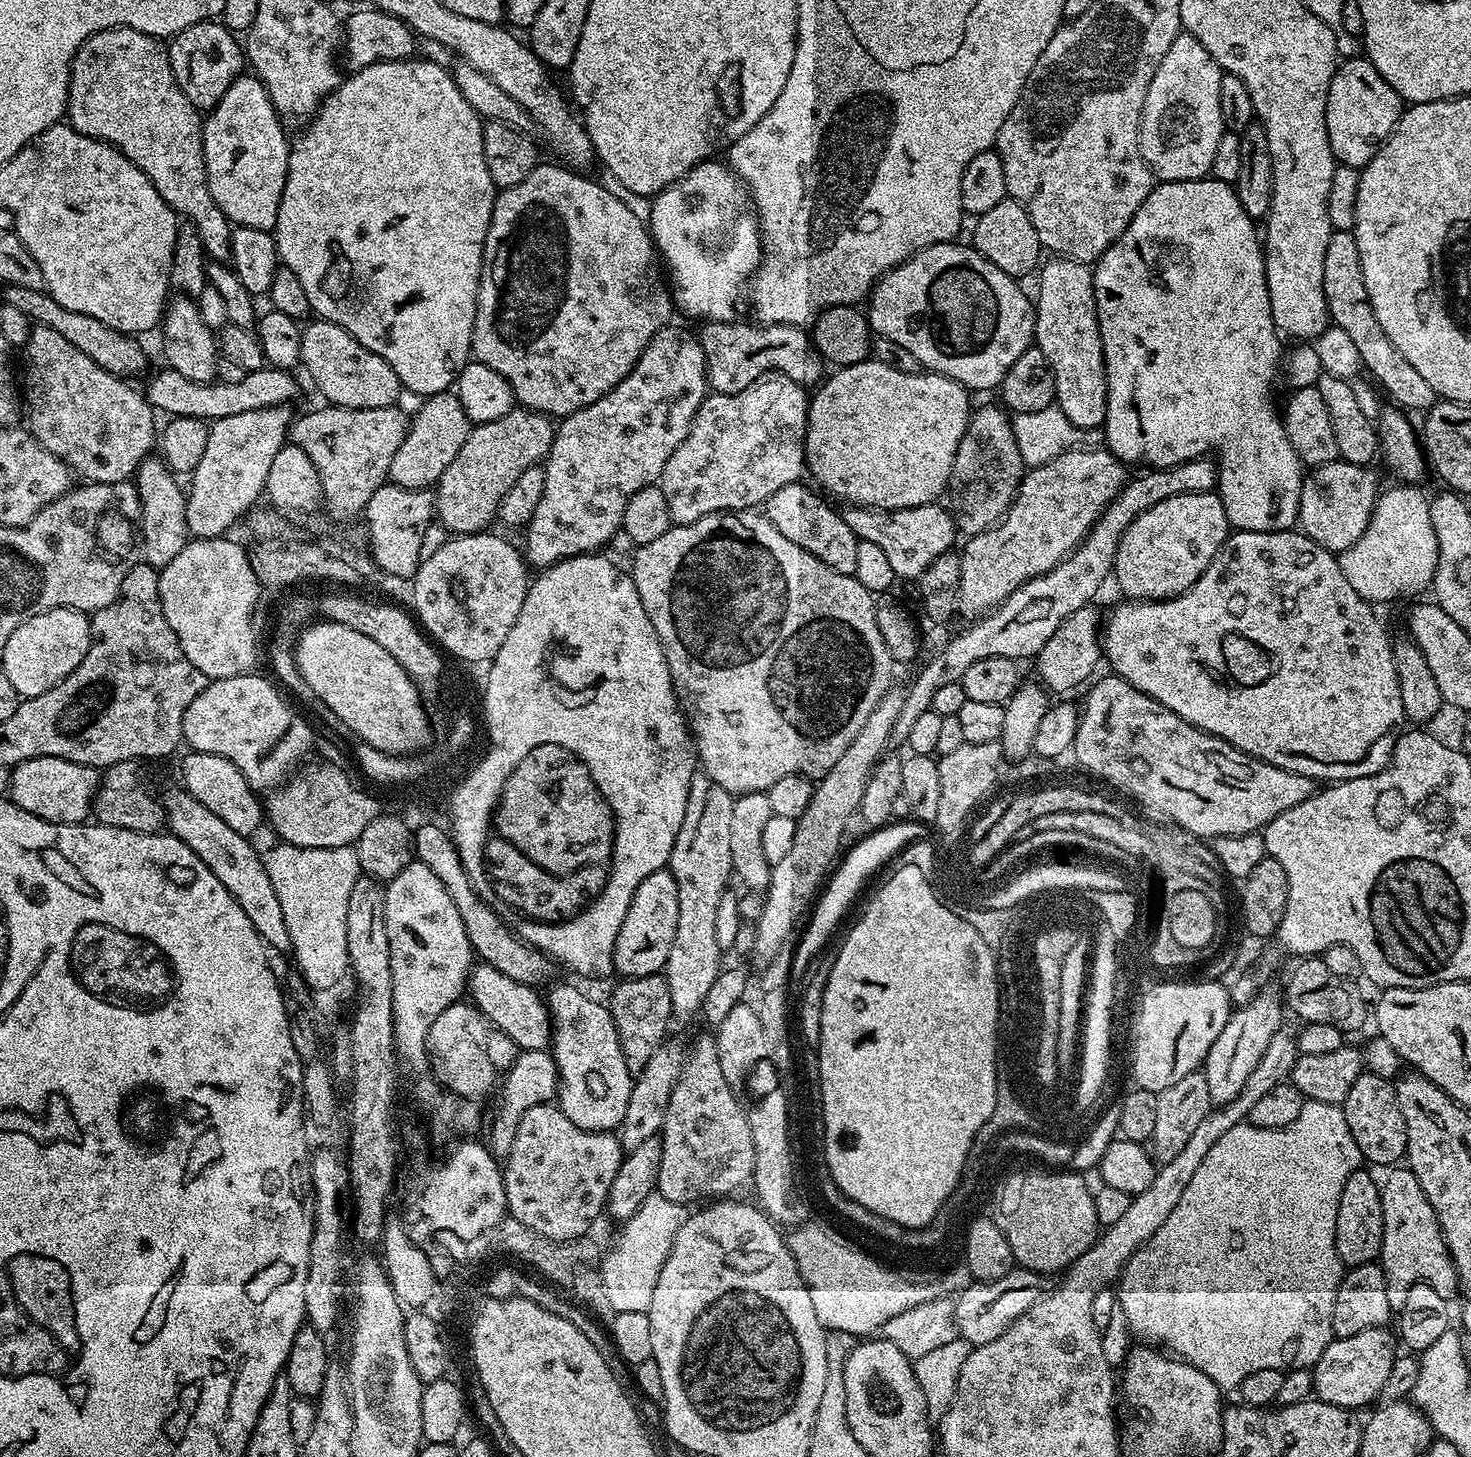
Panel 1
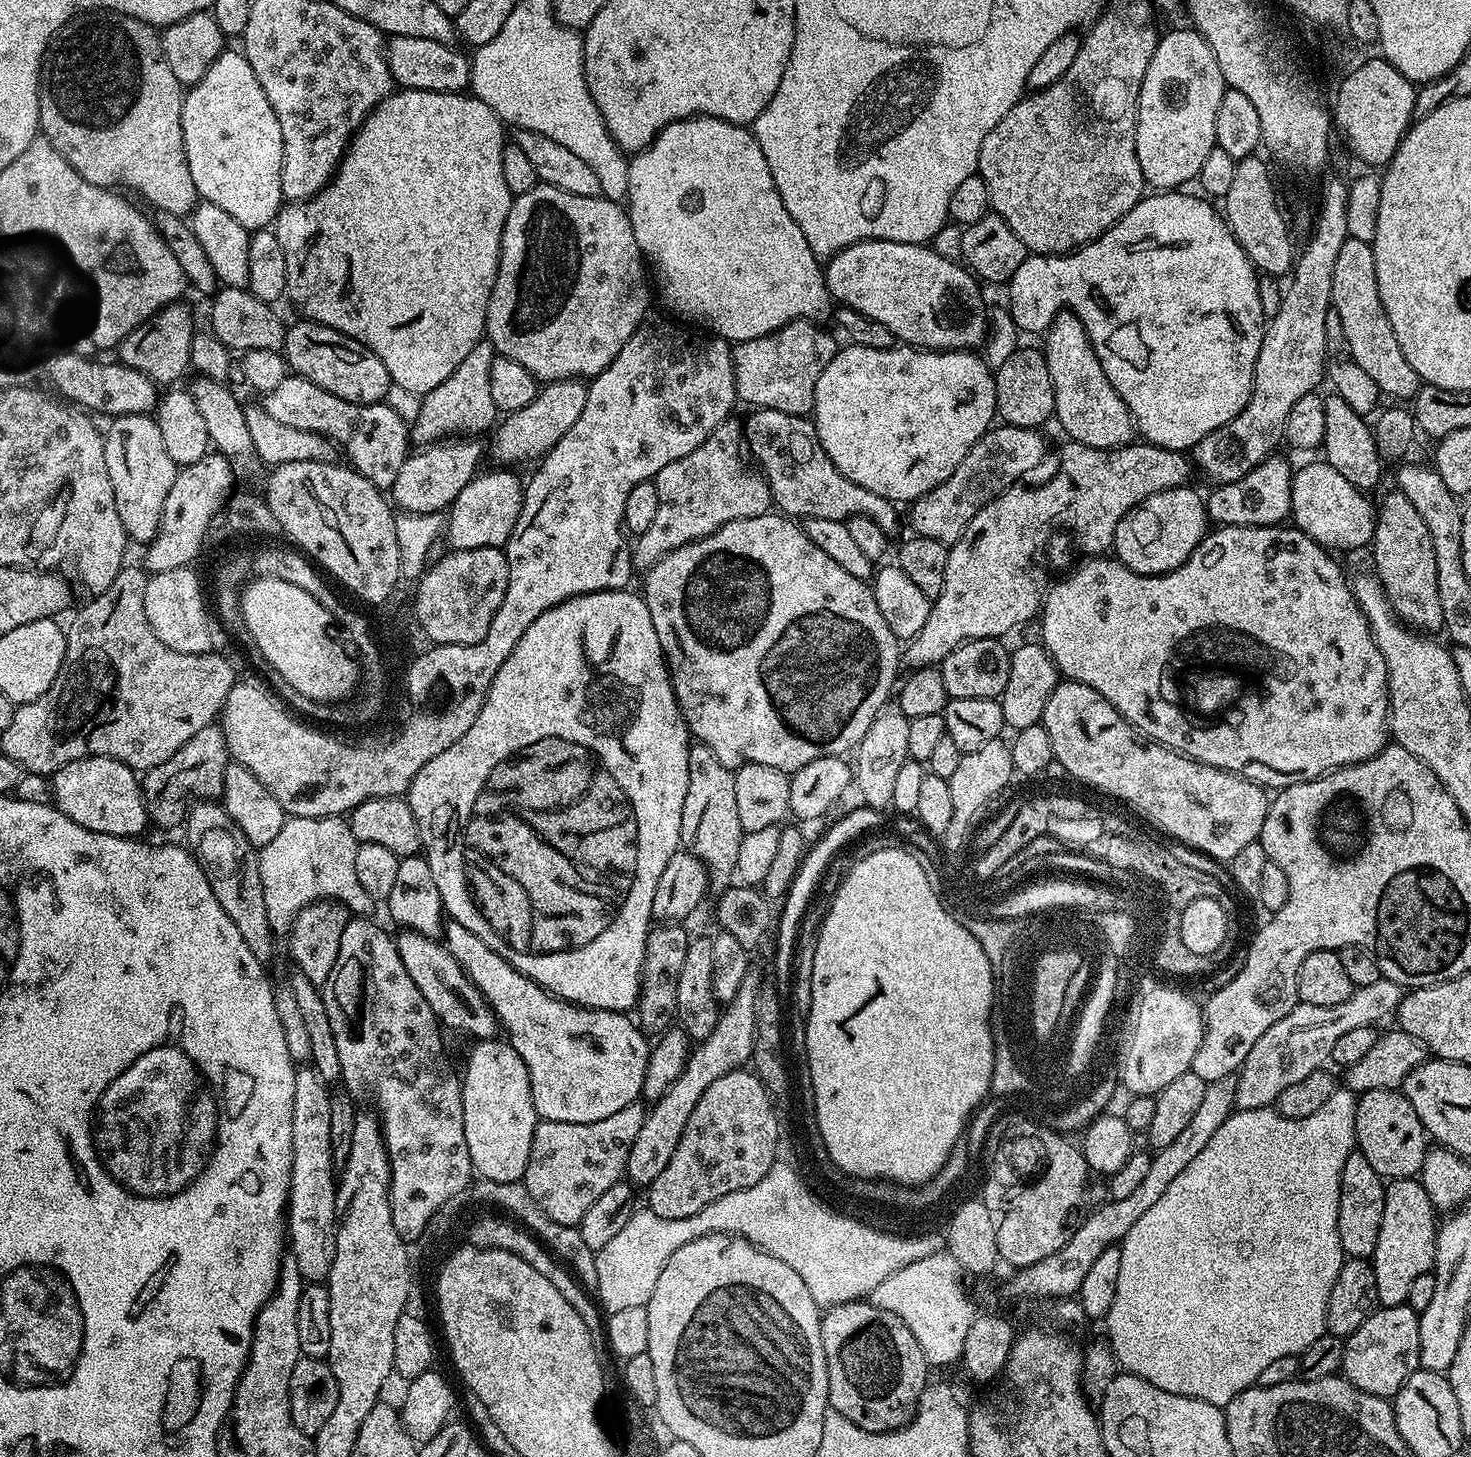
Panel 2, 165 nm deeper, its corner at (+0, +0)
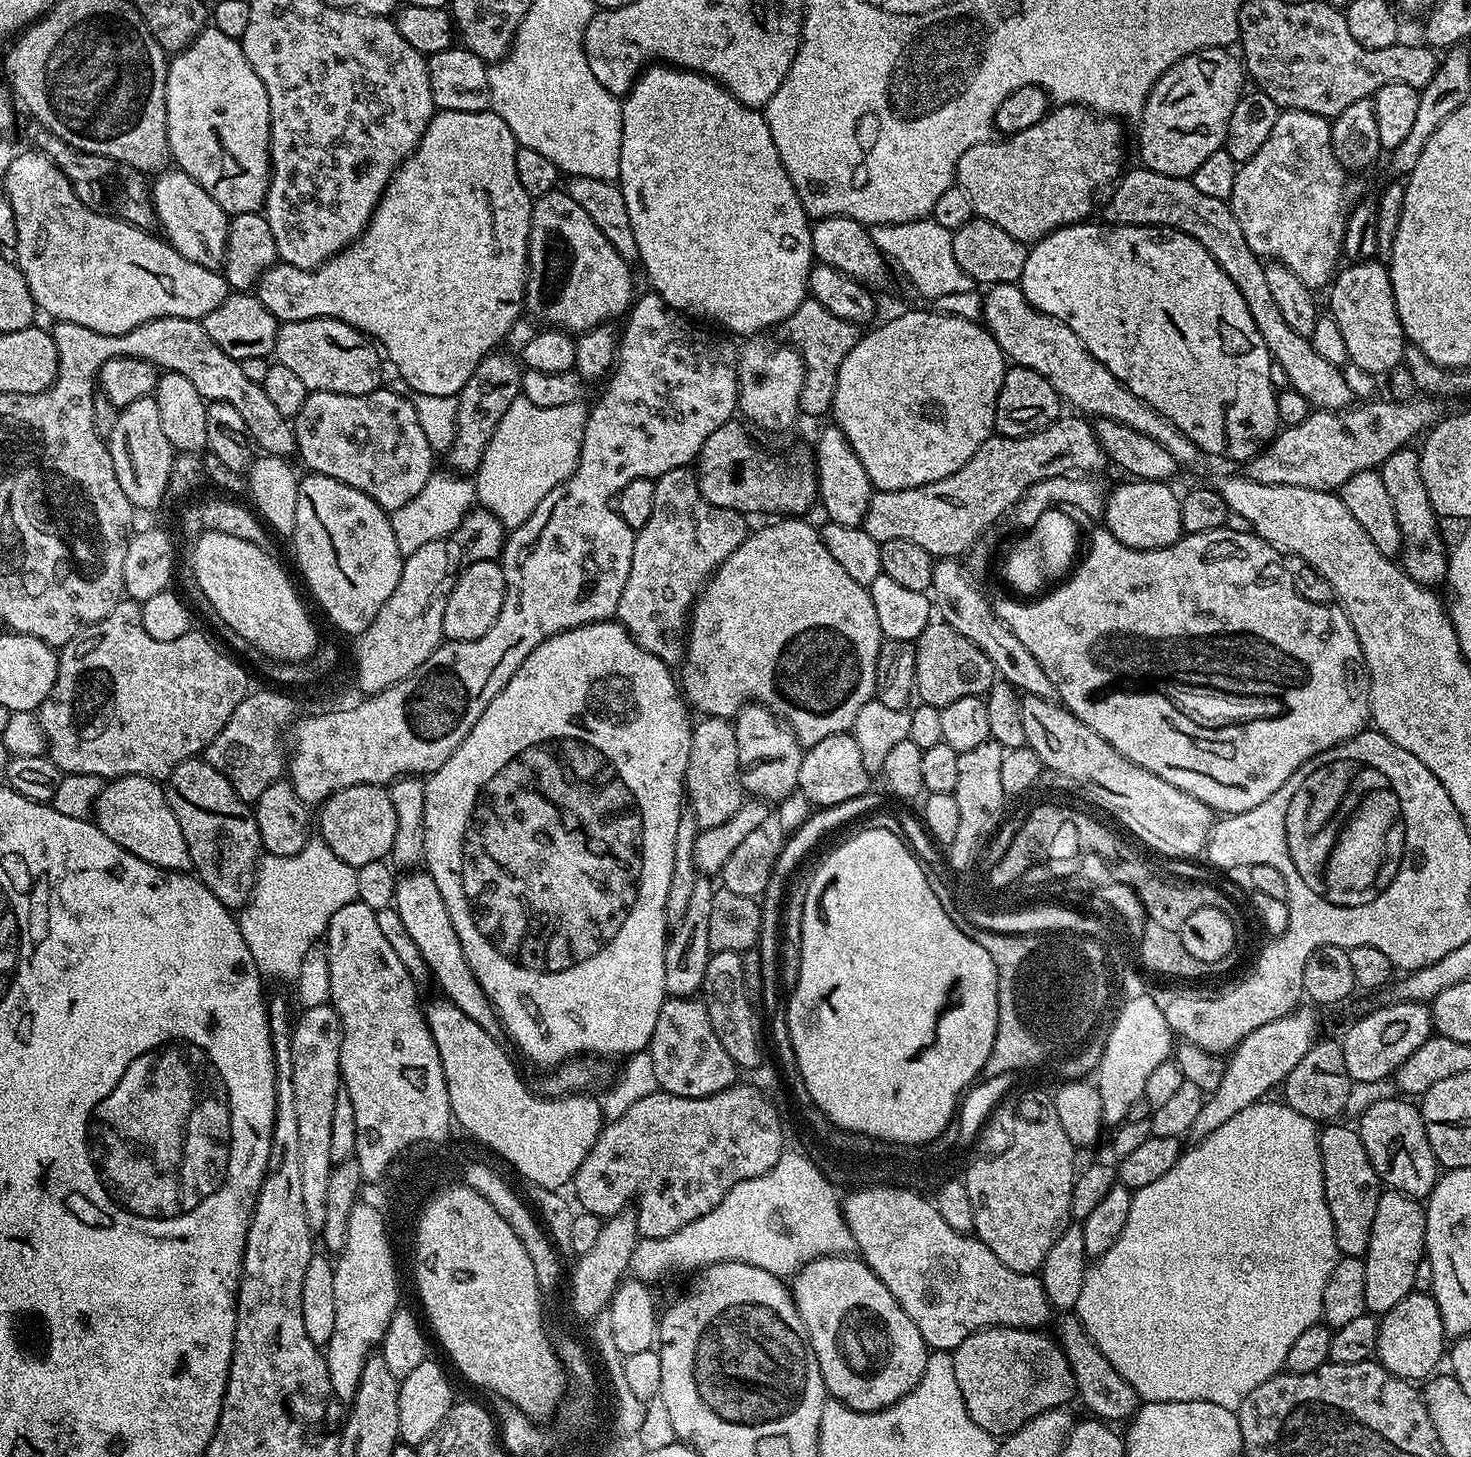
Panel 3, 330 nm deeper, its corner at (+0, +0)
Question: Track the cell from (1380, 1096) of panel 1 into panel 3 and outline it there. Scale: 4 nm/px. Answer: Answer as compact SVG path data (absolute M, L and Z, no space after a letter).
M1404 1098L1374 1102L1370 1110L1358 1117L1358 1131L1362 1146L1366 1146L1366 1154L1381 1182L1403 1196L1429 1196L1438 1179L1438 1165L1424 1129L1424 1120L1420 1117L1420 1109L1415 1103Z

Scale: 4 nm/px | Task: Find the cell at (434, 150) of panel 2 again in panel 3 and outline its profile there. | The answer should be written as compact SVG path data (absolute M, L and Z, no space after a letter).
M437 111L426 126L415 152L392 175L392 180L386 186L364 233L315 270L295 268L289 264L266 269L256 283L254 295L260 299L262 306L266 306L266 310L270 310L270 314L274 314L278 322L298 322L310 318L330 318L346 322L379 345L387 363L389 360L400 371L401 378L409 384L412 392L459 397L482 358L486 358L489 352L499 349L507 341L508 331L516 325L525 311L524 285L528 282L528 239L534 200L526 194L526 190L522 190L522 182L518 182L518 169L514 166L517 147L514 134L510 134L510 126L502 122L497 112Z

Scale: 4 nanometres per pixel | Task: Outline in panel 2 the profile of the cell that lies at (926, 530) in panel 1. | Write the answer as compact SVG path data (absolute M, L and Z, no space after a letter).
M757 408L751 414L753 416L749 418L748 424L746 420L746 448L750 456L750 451L752 451L753 457L751 456L751 459L758 465L759 471L768 482L768 488L772 491L773 505L775 505L783 515L789 518L801 518L800 516L804 516L803 518L807 518L808 520L813 520L814 518L830 518L831 520L842 520L845 522L847 522L851 516L865 516L866 518L874 518L874 522L878 522L878 526L882 526L884 532L889 534L895 533L897 505L891 500L874 494L874 490L866 490L866 486L858 486L858 482L850 482L850 478L846 478L846 474L842 474L839 471L838 466L834 466L834 462L830 462L830 454L826 454L826 450L822 450L822 442L816 437L816 425L808 416L786 414L773 408Z

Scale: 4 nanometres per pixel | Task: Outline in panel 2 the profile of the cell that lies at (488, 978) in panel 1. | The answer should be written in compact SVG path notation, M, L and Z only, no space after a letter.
M400 930L400 933L395 933L394 939L398 958L402 958L402 966L406 966L406 974L410 974L414 986L418 986L422 998L426 998L430 1010L434 1010L437 1020L445 1029L453 1028L456 1032L466 1032L476 1040L490 1040L497 1035L498 1021L494 1010L488 1005L478 986L472 984L471 976L464 973L464 967L448 953L447 947L439 939L422 936L411 930Z

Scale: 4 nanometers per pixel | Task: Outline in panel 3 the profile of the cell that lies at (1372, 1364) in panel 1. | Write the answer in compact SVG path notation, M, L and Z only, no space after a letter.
M1412 1291L1402 1298L1398 1306L1379 1317L1378 1346L1375 1359L1390 1374L1403 1380L1424 1382L1437 1371L1440 1359L1446 1356L1446 1337L1442 1326L1442 1314L1438 1314L1436 1299L1427 1292Z

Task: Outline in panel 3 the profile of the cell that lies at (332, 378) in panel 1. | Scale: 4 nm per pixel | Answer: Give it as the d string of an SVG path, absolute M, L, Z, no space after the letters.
M310 318L309 320L299 320L298 322L283 322L276 330L276 351L274 353L275 363L287 366L287 368L297 376L302 382L302 386L306 386L309 392L333 392L334 394L354 394L361 396L362 394L370 394L381 387L380 380L380 360L382 364L382 356L378 351L377 345L373 343L369 337L363 332L359 332L357 328L351 328L346 322L341 320L331 320L330 318Z

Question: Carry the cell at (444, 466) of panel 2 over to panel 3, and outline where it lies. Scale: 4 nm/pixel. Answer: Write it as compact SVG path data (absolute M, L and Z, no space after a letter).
M493 350L486 358L482 358L470 382L466 382L466 386L456 400L456 437L446 453L448 464L452 467L448 467L449 469L460 474L476 472L498 422L501 421L506 410L510 409L510 404L522 396L521 375L521 361L507 351Z

